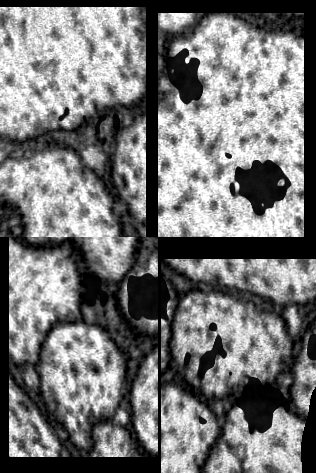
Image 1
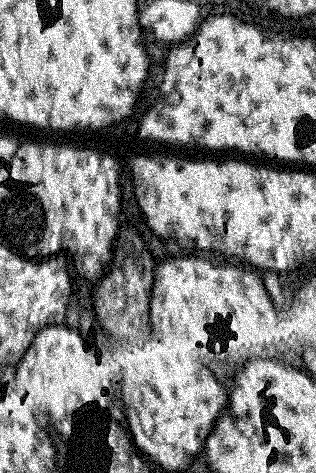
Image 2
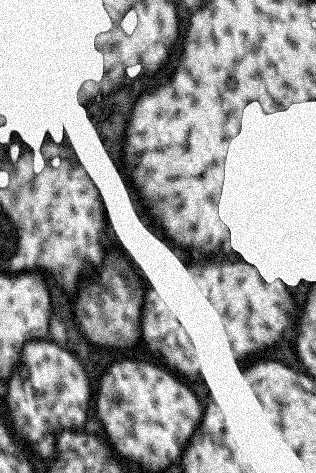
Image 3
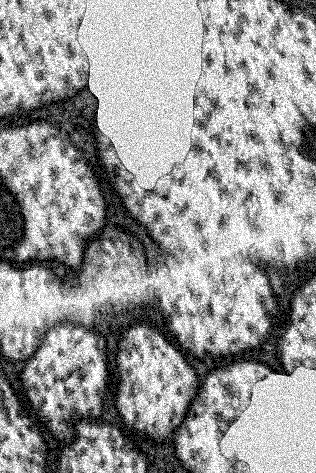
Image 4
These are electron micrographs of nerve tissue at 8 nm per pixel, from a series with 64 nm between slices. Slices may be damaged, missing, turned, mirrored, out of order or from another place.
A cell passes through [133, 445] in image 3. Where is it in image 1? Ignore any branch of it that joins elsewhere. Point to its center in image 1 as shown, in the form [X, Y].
[168, 441]

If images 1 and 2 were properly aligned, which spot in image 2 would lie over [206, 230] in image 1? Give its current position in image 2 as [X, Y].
[207, 203]

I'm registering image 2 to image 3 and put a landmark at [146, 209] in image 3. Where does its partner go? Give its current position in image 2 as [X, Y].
[132, 188]

